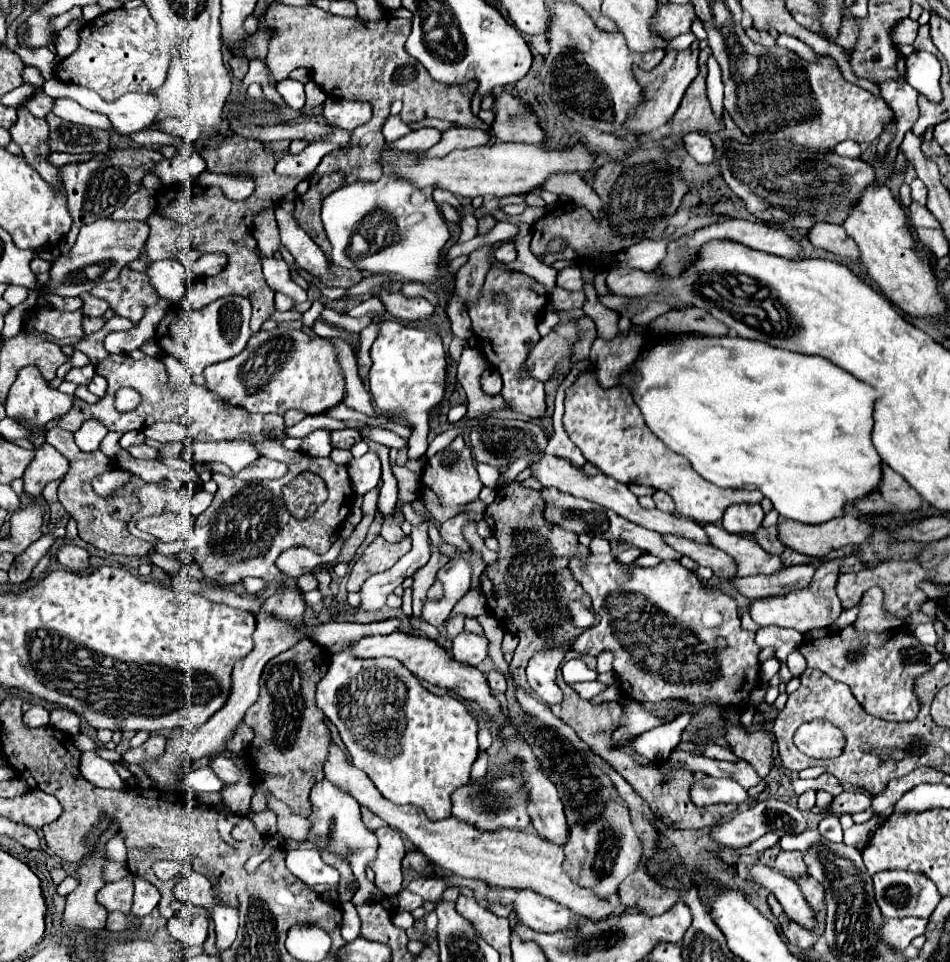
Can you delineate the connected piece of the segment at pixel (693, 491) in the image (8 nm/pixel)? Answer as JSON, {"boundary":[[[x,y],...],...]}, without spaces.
{"boundary":[[[594,367],[580,373],[574,385],[566,389],[564,399],[564,429],[572,443],[582,451],[588,463],[596,465],[604,475],[614,477],[620,483],[636,483],[666,491],[674,503],[676,513],[690,517],[698,523],[714,523],[722,519],[722,513],[734,503],[760,503],[758,491],[722,489],[702,479],[688,459],[670,451],[648,429],[640,409],[636,407],[632,393],[626,385],[604,389],[598,383]]]}

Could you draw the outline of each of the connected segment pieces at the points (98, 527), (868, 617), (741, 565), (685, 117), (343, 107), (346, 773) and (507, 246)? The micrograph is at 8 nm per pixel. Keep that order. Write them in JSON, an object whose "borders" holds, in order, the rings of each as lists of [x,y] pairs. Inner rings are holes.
{"borders":[[[[52,427],[46,433],[46,439],[52,447],[56,447],[68,461],[70,461],[70,469],[64,475],[64,481],[58,487],[58,499],[60,503],[66,507],[66,511],[74,517],[74,521],[78,523],[78,533],[84,541],[88,541],[90,545],[94,545],[100,551],[106,553],[114,553],[114,555],[128,555],[128,557],[140,557],[140,555],[148,555],[154,545],[142,539],[136,539],[134,535],[128,533],[126,523],[130,521],[130,517],[134,513],[138,513],[140,509],[140,501],[136,499],[136,495],[132,493],[136,487],[144,485],[144,481],[140,477],[132,477],[132,481],[114,497],[114,499],[104,499],[100,495],[94,493],[90,481],[94,475],[104,473],[106,469],[112,469],[114,463],[102,453],[102,451],[92,451],[92,453],[84,453],[78,449],[78,445],[72,439],[70,431],[64,431],[62,427]]],[[[872,587],[864,593],[864,597],[860,601],[860,613],[854,623],[856,631],[868,633],[868,631],[886,631],[886,629],[902,627],[902,623],[898,623],[896,617],[892,617],[884,611],[882,597],[884,595],[882,595],[880,587]]],[[[704,525],[714,547],[726,551],[738,563],[738,577],[774,575],[786,565],[778,555],[764,551],[750,535],[732,535],[718,525]]],[[[706,47],[700,53],[700,73],[690,83],[676,115],[670,119],[670,127],[674,129],[674,135],[684,135],[690,131],[700,133],[716,133],[724,129],[724,119],[718,119],[710,107],[710,101],[706,97],[706,75],[708,67],[706,61],[712,55],[712,49]]],[[[328,97],[324,103],[324,117],[326,123],[340,129],[356,129],[370,121],[370,105],[364,101],[346,101]]],[[[336,745],[330,747],[328,761],[324,765],[326,777],[354,795],[362,807],[368,807],[372,813],[376,813],[380,819],[384,819],[390,827],[404,833],[418,851],[422,851],[434,865],[438,865],[444,871],[450,871],[460,877],[480,879],[486,881],[492,887],[502,889],[532,889],[556,903],[566,905],[576,915],[588,915],[588,919],[610,919],[616,915],[626,913],[624,905],[612,907],[606,899],[598,899],[594,891],[588,891],[574,883],[570,875],[562,869],[566,855],[560,845],[554,845],[546,839],[540,839],[538,835],[530,831],[516,831],[516,829],[498,829],[498,831],[478,831],[476,827],[468,823],[460,823],[458,819],[440,819],[432,821],[420,811],[420,807],[412,805],[394,805],[388,799],[380,795],[376,785],[370,783],[368,775],[364,771],[356,769],[344,751]]],[[[512,241],[508,243],[500,243],[494,251],[494,257],[500,261],[500,263],[512,263],[516,259],[516,245]]]]}

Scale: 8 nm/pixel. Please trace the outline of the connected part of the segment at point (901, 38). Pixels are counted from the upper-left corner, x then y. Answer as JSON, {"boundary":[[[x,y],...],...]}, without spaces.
{"boundary":[[[900,19],[900,23],[896,23],[896,27],[892,29],[892,41],[898,45],[912,45],[918,33],[918,23],[906,19]]]}

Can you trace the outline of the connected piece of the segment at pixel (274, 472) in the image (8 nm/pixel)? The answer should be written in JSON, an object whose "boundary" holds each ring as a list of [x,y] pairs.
{"boundary":[[[258,457],[252,465],[248,465],[248,471],[242,471],[242,479],[278,479],[286,473],[286,465]]]}

